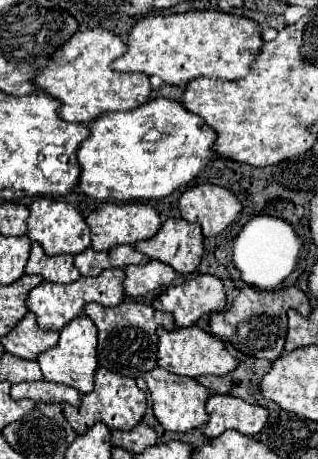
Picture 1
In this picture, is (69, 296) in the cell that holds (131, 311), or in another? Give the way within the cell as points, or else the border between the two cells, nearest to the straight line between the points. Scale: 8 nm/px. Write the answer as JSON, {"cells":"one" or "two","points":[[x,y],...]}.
{"cells":"two","points":[[83,314],[84,307],[87,304],[94,302],[99,303],[104,307],[115,307],[127,298]]}

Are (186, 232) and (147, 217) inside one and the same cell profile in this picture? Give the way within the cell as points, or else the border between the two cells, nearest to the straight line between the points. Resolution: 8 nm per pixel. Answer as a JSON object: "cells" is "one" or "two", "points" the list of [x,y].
{"cells":"two","points":[[134,244],[136,244],[138,241],[151,239],[160,230],[162,221]]}

